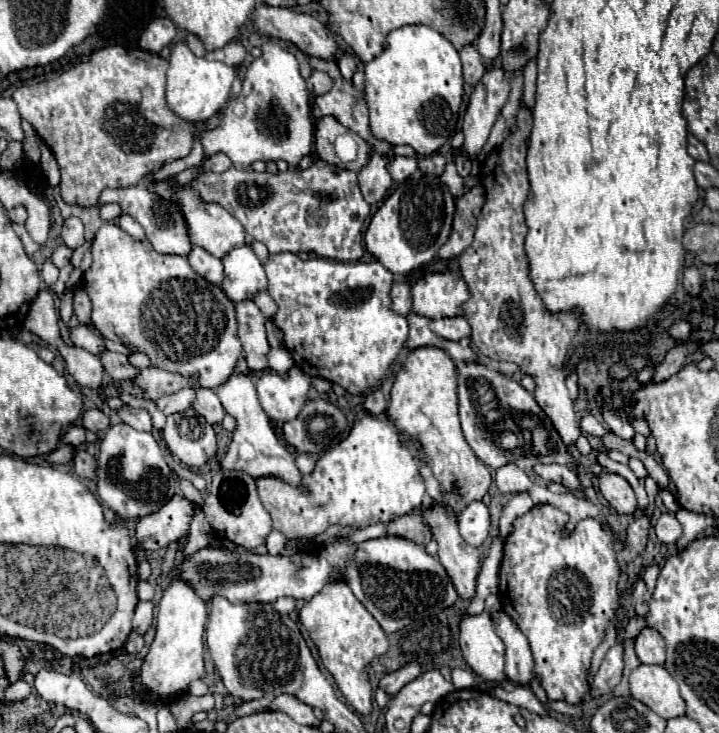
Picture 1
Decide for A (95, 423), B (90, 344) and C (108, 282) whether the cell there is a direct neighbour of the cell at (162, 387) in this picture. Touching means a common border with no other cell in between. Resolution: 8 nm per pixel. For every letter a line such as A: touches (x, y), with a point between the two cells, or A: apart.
A: apart
B: apart
C: touches (179, 373)

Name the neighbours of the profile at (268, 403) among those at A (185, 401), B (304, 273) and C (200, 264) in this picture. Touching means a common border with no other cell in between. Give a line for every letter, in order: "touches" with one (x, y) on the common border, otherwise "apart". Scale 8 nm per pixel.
A: apart
B: touches (302, 371)
C: apart

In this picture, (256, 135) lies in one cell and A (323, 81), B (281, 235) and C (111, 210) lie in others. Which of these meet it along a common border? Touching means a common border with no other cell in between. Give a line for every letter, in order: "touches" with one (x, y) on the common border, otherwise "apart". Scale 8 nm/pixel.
A: touches (308, 89)
B: touches (240, 169)
C: apart

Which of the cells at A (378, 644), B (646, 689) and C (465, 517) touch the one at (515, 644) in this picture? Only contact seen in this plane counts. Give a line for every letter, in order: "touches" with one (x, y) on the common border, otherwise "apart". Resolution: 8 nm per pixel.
A: apart
B: apart
C: apart

